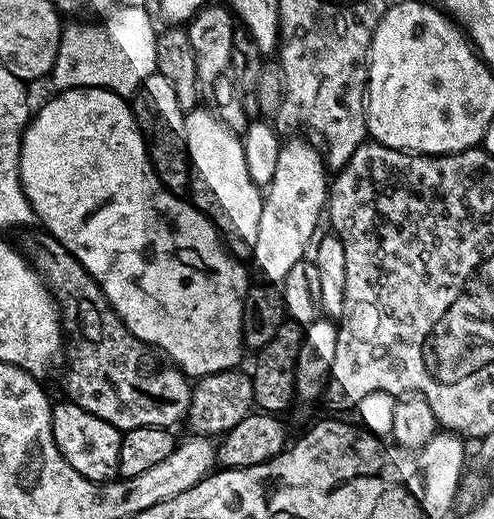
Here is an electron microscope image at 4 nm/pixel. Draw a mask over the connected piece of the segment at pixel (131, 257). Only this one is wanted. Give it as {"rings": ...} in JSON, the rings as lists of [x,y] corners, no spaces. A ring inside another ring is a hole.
{"rings":[[[65,88],[55,93],[56,97],[53,100],[48,100],[40,108],[40,113],[33,115],[29,119],[28,127],[24,130],[24,137],[20,139],[20,181],[24,187],[26,198],[30,202],[30,206],[34,210],[37,221],[42,225],[44,223],[43,231],[49,236],[53,236],[58,242],[62,242],[62,246],[66,246],[66,250],[70,250],[70,254],[74,254],[74,258],[78,258],[78,262],[82,262],[82,266],[86,266],[86,270],[98,282],[98,286],[106,294],[106,298],[110,302],[110,306],[118,314],[118,318],[122,318],[122,322],[130,330],[130,334],[134,334],[143,344],[150,344],[153,348],[159,350],[171,363],[175,364],[185,376],[189,378],[199,378],[201,376],[209,376],[215,372],[222,370],[230,370],[237,367],[241,362],[240,355],[246,352],[244,347],[244,339],[242,338],[242,310],[244,309],[244,295],[247,294],[250,281],[248,276],[244,273],[245,265],[237,260],[227,248],[224,247],[224,242],[220,238],[219,232],[203,212],[196,207],[195,204],[189,202],[187,199],[173,196],[171,192],[164,189],[164,184],[158,178],[158,174],[152,168],[152,160],[148,157],[148,145],[144,142],[144,134],[140,130],[140,125],[136,123],[136,113],[133,105],[129,103],[125,97],[119,96],[117,92],[111,92],[105,88]]]}

